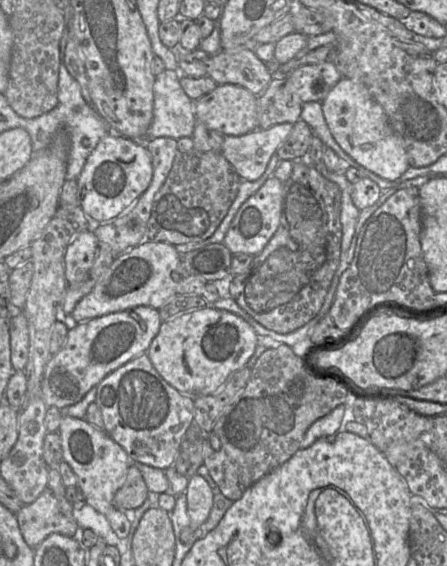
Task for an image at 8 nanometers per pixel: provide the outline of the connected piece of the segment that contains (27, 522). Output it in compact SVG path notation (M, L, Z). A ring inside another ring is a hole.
M48 486L34 502L16 513L16 519L24 541L33 549L53 533L73 537L80 531L76 520L62 513Z

